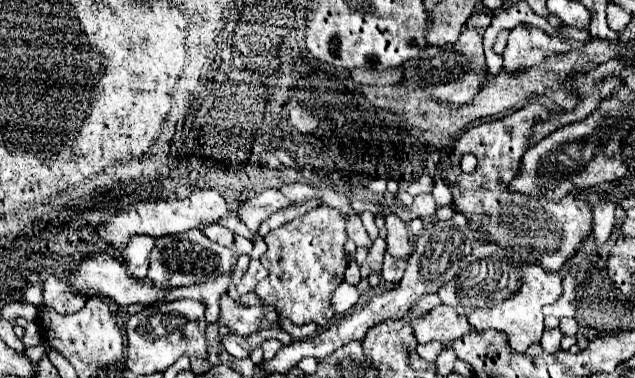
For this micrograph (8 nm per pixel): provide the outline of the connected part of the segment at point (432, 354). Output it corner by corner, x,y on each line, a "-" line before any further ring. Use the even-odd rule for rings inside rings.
430,342
430,344
418,344
418,354
420,354
424,360
434,362
434,360
438,358
440,352
442,352
442,344
436,344
436,342

